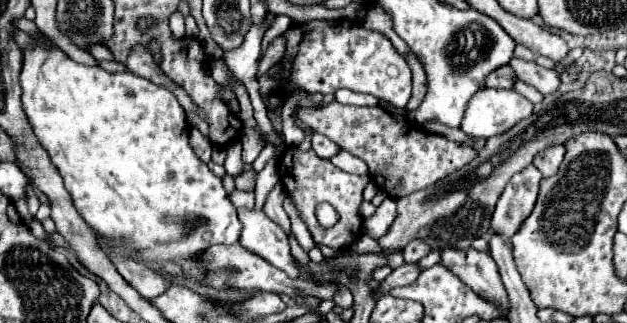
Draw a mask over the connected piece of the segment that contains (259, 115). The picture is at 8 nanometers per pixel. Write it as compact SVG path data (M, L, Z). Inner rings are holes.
M263 23L253 25L249 29L249 33L245 35L245 41L241 43L241 47L237 47L233 51L223 51L223 61L227 63L229 71L232 71L233 75L245 85L254 109L254 118L256 119L257 125L259 125L259 129L267 135L267 141L271 145L275 145L277 151L281 153L287 145L285 145L283 137L279 137L273 131L273 125L271 125L271 121L267 117L267 109L260 96L259 84L256 79L257 59L261 55L261 39L263 39L263 33L265 33L265 25Z

